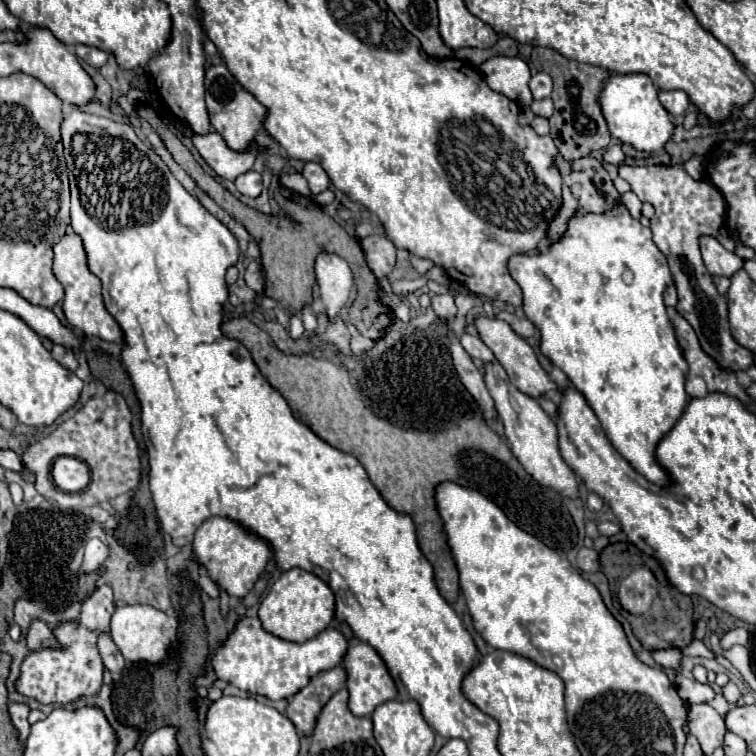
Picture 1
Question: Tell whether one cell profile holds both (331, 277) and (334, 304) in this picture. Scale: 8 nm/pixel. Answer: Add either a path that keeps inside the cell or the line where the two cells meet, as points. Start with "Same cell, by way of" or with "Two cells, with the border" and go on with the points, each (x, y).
Same cell, by way of (331, 291)

